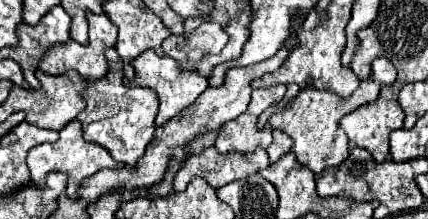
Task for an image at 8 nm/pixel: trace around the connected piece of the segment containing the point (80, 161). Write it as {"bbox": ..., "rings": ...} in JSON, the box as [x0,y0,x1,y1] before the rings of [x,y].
{"bbox":[26,120,122,198],"rings":[[[72,120],[68,126],[64,126],[60,130],[60,140],[56,144],[40,144],[36,148],[32,148],[28,152],[28,160],[26,160],[30,174],[32,174],[32,182],[40,188],[44,188],[44,178],[50,172],[64,172],[68,174],[68,198],[78,198],[78,190],[80,184],[90,178],[92,174],[100,172],[102,168],[116,168],[122,166],[122,162],[118,164],[108,150],[104,150],[104,146],[96,146],[94,142],[86,142],[82,138],[82,126],[78,120]]]}

